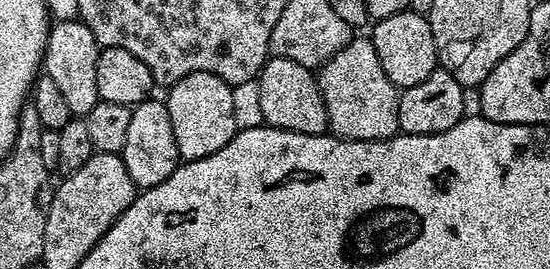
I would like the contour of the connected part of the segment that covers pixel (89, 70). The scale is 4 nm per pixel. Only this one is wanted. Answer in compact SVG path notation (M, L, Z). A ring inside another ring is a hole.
M80 19L55 22L47 34L43 70L64 95L71 114L85 118L99 102L97 60L101 47L93 32Z

